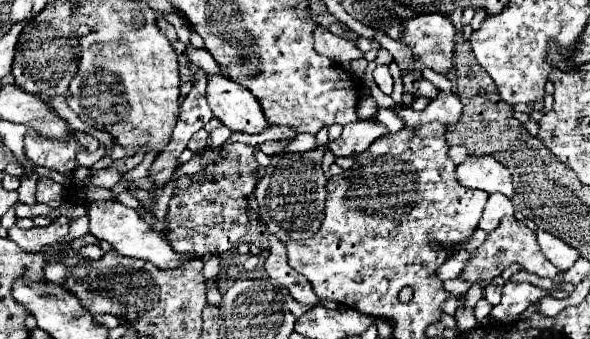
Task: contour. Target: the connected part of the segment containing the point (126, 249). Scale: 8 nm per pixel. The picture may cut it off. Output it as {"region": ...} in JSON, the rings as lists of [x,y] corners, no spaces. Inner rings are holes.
{"region":[[[113,200],[91,202],[87,208],[89,208],[87,210],[87,214],[89,214],[89,232],[99,240],[107,240],[123,256],[155,262],[155,266],[161,268],[161,270],[173,270],[173,268],[179,268],[179,266],[199,258],[195,254],[175,252],[171,242],[167,240],[167,234],[159,232],[159,230],[153,230],[145,220],[139,218],[137,210],[133,210],[133,208],[127,208],[119,202],[113,202]]]}

